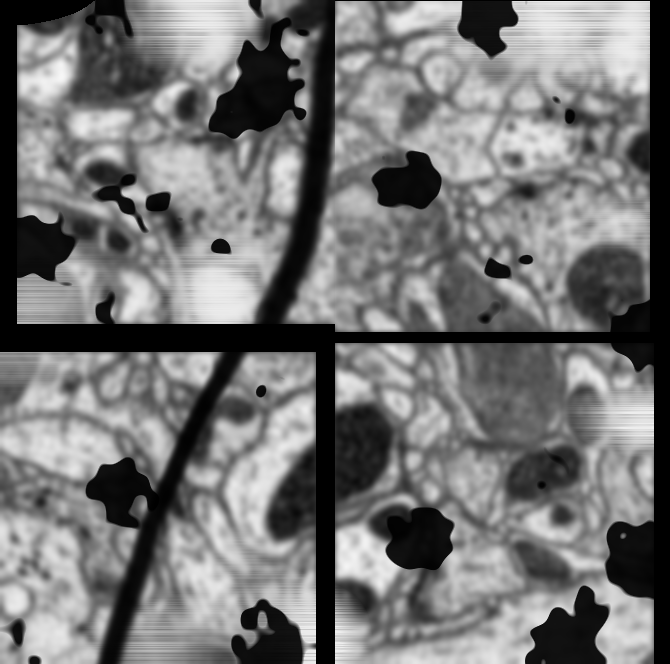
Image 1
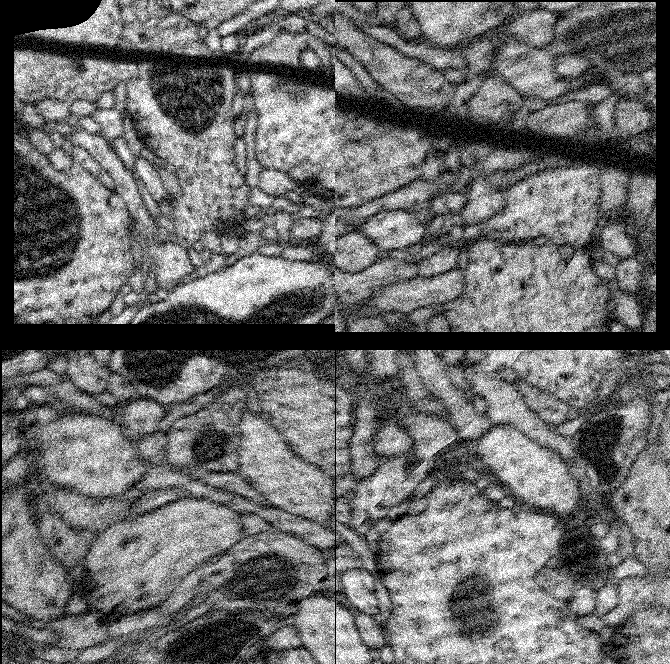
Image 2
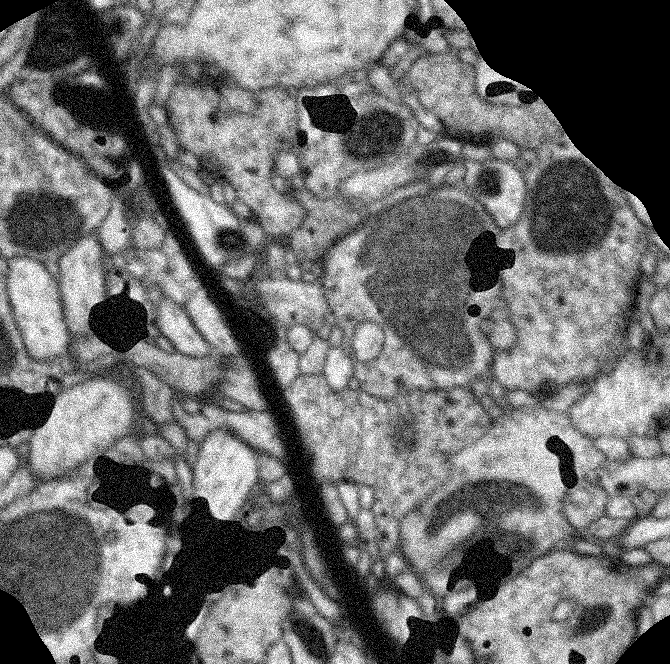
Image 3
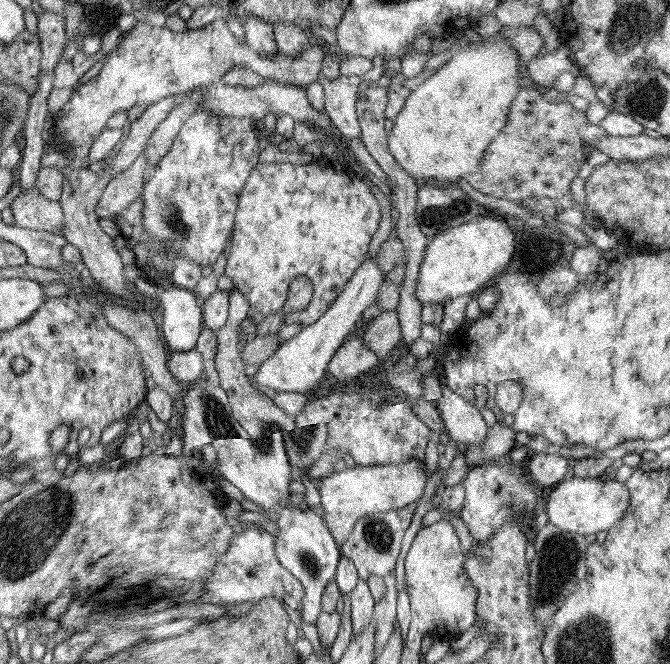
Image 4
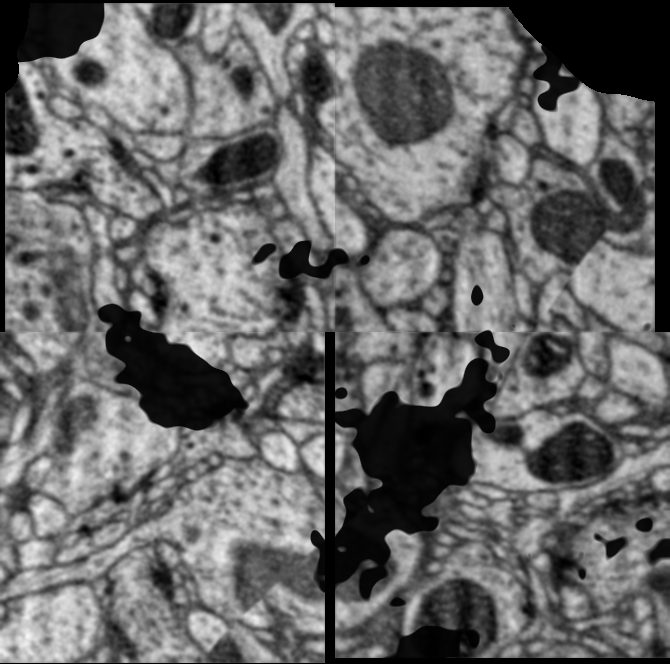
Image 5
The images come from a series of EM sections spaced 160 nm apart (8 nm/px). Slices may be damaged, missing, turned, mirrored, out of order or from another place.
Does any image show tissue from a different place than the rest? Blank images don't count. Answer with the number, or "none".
none

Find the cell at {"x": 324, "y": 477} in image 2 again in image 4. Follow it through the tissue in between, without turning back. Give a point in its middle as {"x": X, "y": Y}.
{"x": 345, "y": 496}

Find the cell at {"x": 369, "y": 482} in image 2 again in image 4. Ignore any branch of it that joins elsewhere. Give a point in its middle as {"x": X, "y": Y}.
{"x": 465, "y": 424}

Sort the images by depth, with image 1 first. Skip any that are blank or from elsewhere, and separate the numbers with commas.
1, 3, 5, 2, 4

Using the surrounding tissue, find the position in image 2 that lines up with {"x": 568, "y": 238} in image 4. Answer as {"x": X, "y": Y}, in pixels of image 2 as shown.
{"x": 592, "y": 584}

